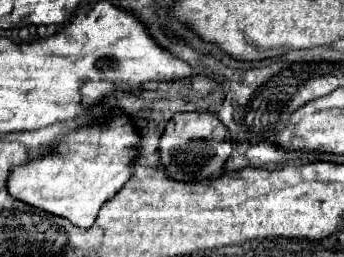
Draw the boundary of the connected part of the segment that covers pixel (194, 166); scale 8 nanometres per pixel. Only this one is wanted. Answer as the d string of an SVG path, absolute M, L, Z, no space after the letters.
M181 112L167 124L165 134L159 140L161 148L161 164L169 176L181 182L207 182L213 174L221 170L225 160L229 158L229 146L221 146L225 142L227 130L217 120L213 112Z

